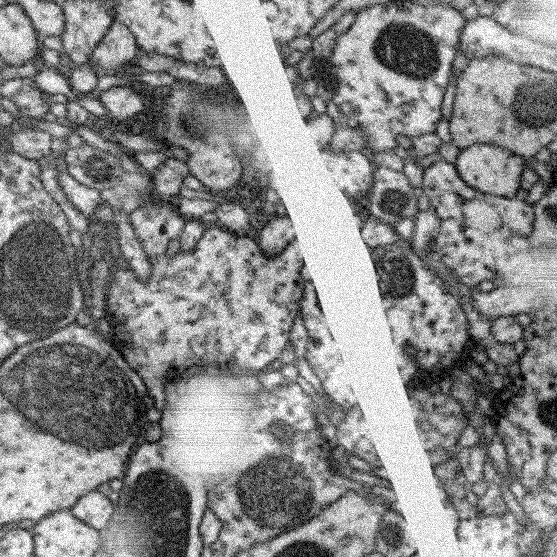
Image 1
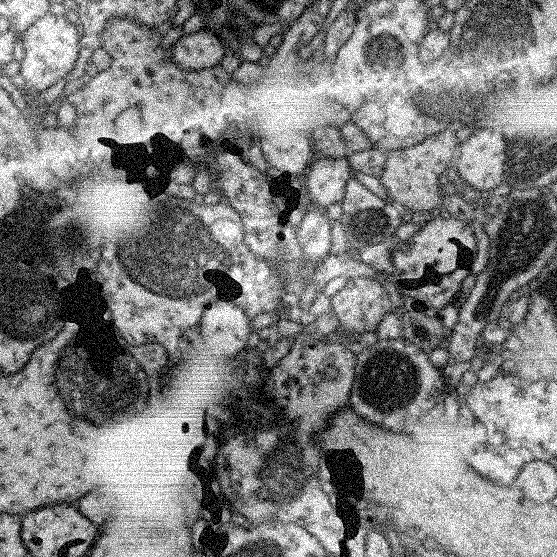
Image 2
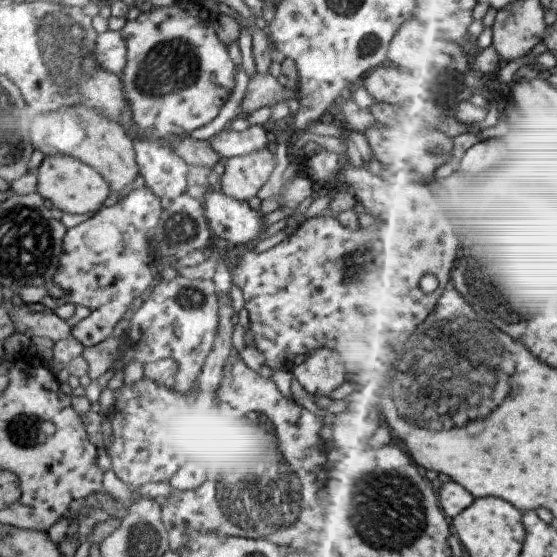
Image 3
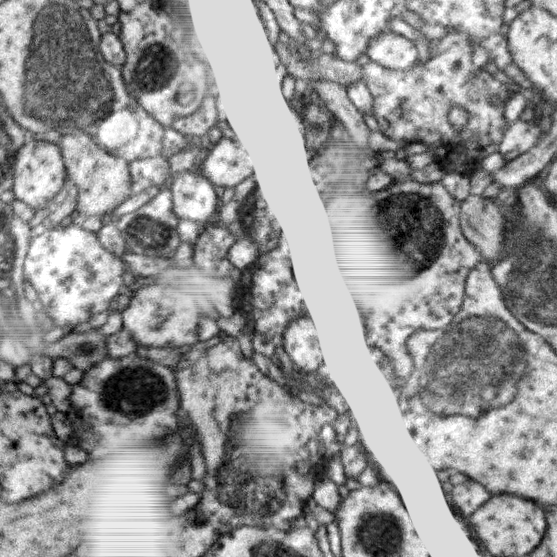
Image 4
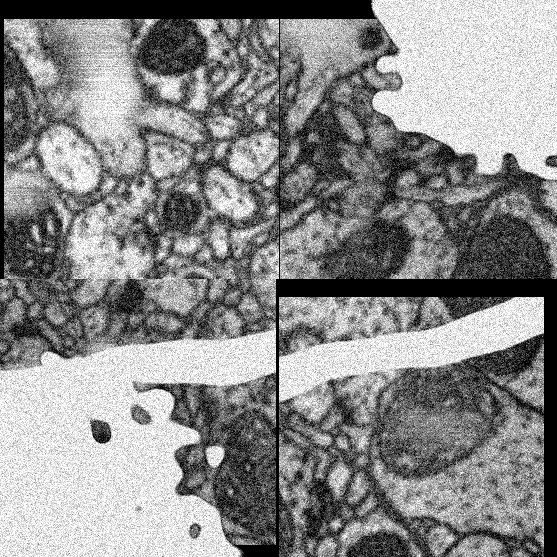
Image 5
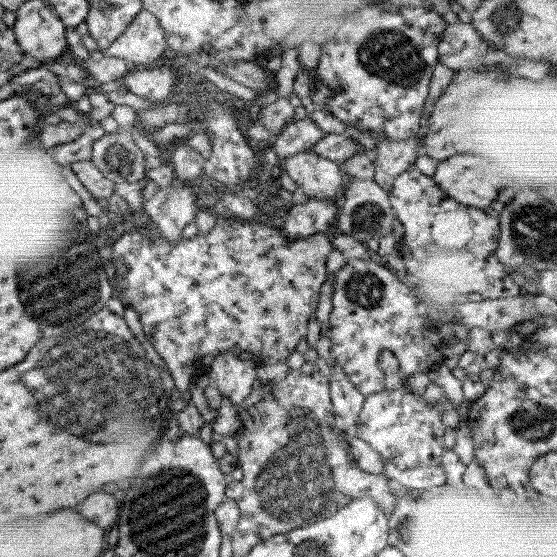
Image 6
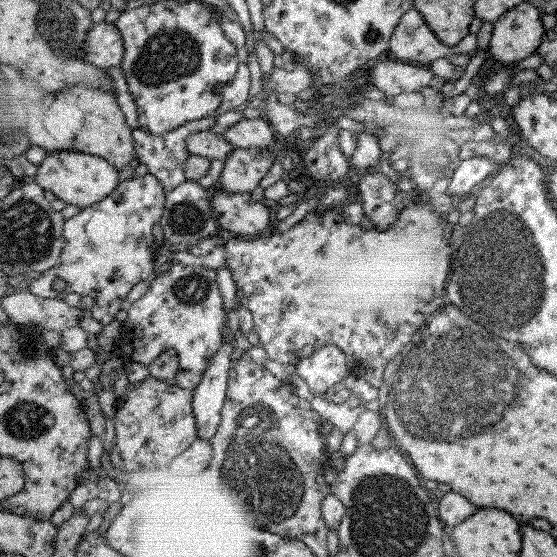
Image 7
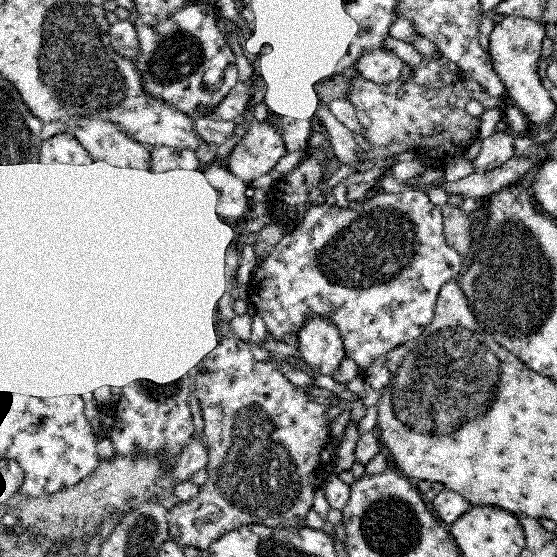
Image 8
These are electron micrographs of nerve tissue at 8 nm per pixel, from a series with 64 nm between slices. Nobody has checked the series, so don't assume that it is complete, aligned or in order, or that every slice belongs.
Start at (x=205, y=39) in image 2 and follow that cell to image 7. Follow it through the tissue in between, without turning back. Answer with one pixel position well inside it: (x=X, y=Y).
(x=393, y=78)

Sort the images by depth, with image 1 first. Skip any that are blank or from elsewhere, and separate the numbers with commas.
1, 6, 7, 3, 5, 8, 4, 2

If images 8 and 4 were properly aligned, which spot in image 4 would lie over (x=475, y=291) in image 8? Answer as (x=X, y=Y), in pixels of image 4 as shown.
(x=501, y=280)

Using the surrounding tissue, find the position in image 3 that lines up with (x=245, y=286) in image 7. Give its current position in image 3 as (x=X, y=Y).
(x=243, y=296)

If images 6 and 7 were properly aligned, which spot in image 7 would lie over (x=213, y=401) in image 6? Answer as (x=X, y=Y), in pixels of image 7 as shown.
(x=343, y=401)

